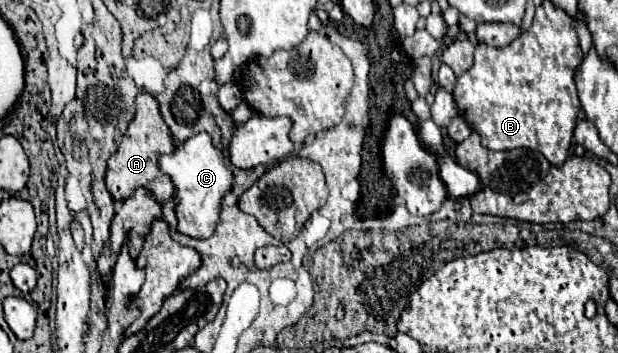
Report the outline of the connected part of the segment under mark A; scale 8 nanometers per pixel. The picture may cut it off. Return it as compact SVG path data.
M139 94L137 96L137 116L131 122L131 126L127 128L127 134L123 136L123 142L121 142L117 154L113 154L109 158L107 184L109 184L109 192L113 192L113 198L115 200L125 200L137 188L143 186L143 188L149 188L159 202L171 200L175 196L175 186L173 186L171 178L161 172L157 158L161 154L173 152L175 148L177 146L173 142L169 126L165 124L165 120L159 112L159 102L149 94Z

